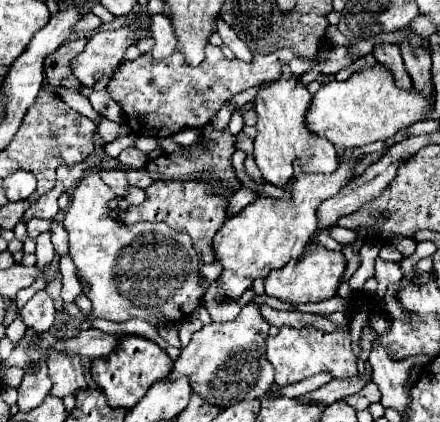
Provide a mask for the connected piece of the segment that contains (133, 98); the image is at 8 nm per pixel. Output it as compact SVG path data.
M208 43L206 57L198 67L190 67L190 63L182 59L182 53L178 49L166 59L154 59L150 53L142 53L134 61L124 61L114 71L108 83L108 93L122 107L124 119L136 135L150 135L154 139L160 139L170 137L186 127L202 129L236 93L256 87L264 81L278 79L282 75L280 71L282 63L288 63L290 71L298 77L310 71L320 57L324 57L324 61L320 63L320 73L336 75L340 69L346 69L360 55L352 55L350 47L334 45L330 51L320 53L314 61L304 57L298 59L298 55L294 55L290 49L280 49L270 55L254 55L250 63L242 63L240 59L226 59L220 47Z

